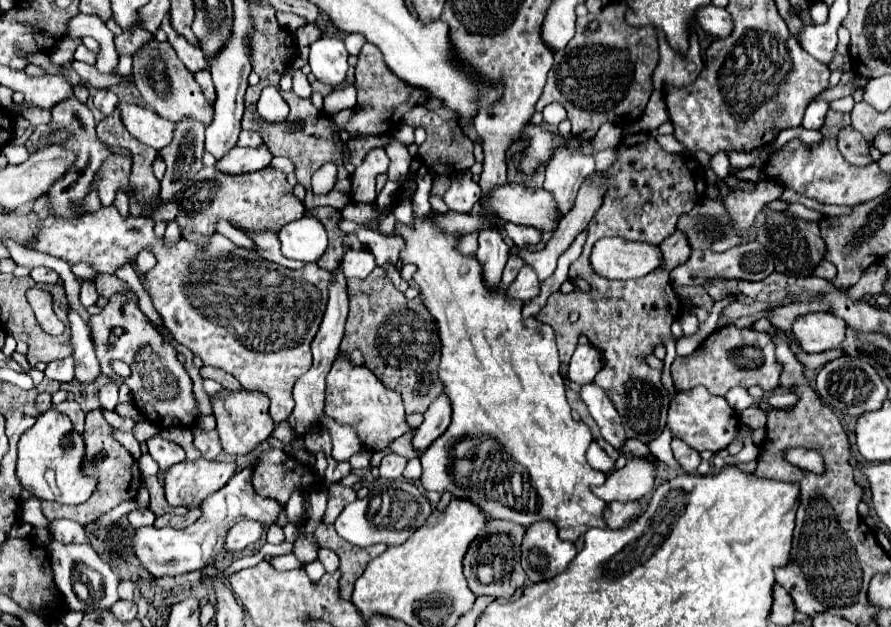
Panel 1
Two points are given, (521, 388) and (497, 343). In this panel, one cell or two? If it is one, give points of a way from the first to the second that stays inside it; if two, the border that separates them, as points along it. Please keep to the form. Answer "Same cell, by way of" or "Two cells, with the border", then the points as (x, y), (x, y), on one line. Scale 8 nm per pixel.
Same cell, by way of (505, 367)

